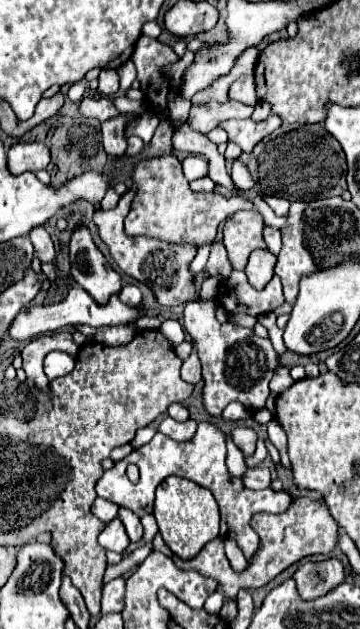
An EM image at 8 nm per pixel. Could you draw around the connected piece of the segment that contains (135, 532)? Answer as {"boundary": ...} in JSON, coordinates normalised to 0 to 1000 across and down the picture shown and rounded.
{"boundary":[[[331,806],[331,825],[342,828],[358,857],[364,857],[364,860],[386,860],[392,851],[397,851],[397,838],[392,838],[386,822],[381,822],[375,816],[364,816],[364,809],[342,809],[342,806]]]}

